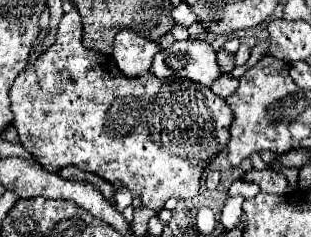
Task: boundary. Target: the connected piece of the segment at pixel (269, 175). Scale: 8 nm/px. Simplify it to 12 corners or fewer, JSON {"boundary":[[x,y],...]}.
{"boundary":[[251,169],[243,179],[265,193],[285,195],[287,179],[275,169]]}

